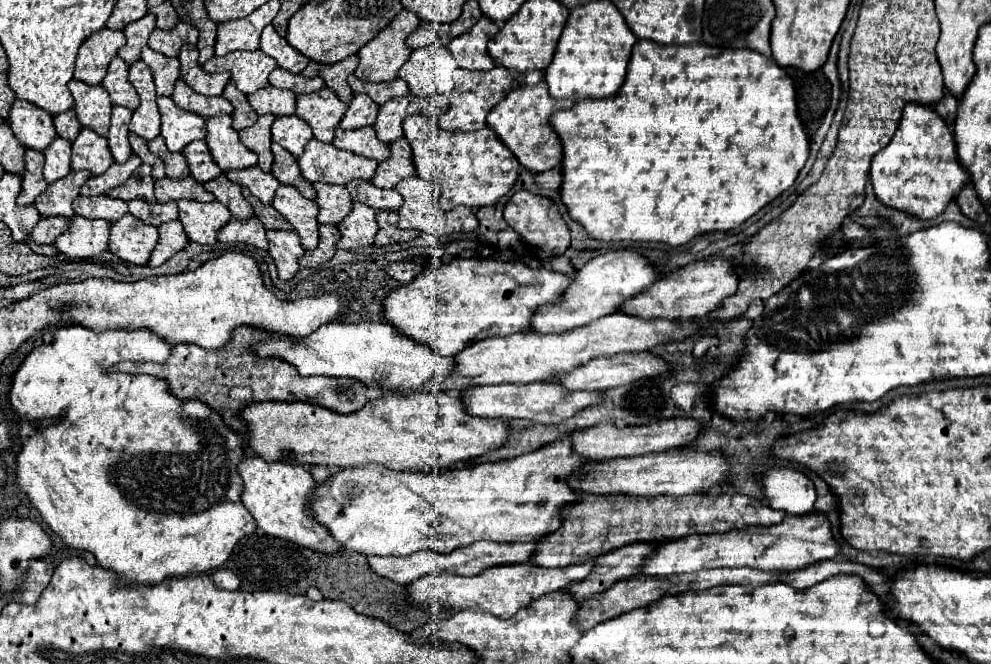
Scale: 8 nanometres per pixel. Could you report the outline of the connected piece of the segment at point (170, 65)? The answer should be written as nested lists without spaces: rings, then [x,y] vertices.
[[[144,46],[142,60],[152,68],[158,96],[170,96],[172,90],[174,90],[176,80],[180,78],[178,58],[168,58],[168,56],[164,56],[160,52],[152,52],[152,48]]]

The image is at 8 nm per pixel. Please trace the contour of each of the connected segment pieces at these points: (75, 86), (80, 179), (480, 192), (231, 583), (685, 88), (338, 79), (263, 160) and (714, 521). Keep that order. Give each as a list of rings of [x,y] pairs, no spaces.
[[[70,80],[68,88],[76,100],[74,110],[82,126],[92,128],[96,134],[106,136],[110,128],[112,102],[102,86],[90,86],[80,80]]]
[[[80,170],[80,172],[70,172],[68,176],[52,182],[44,194],[40,194],[40,198],[36,198],[36,208],[42,216],[64,216],[64,218],[72,218],[74,210],[72,210],[72,202],[78,198],[80,194],[80,186],[90,178],[92,174],[88,170]]]
[[[414,114],[402,122],[402,128],[414,152],[416,174],[440,186],[440,206],[444,210],[452,210],[456,206],[468,206],[474,210],[492,206],[518,178],[520,162],[488,126],[476,132],[446,132],[438,124],[430,122],[428,116]]]
[[[216,570],[210,574],[210,578],[220,590],[238,590],[240,586],[240,580],[232,570]]]
[[[638,40],[632,48],[632,58],[628,64],[628,76],[622,84],[618,96],[612,98],[584,98],[576,102],[570,110],[560,110],[552,118],[554,130],[564,146],[562,160],[562,202],[568,206],[570,216],[580,222],[590,238],[596,240],[634,240],[634,242],[666,242],[670,246],[680,246],[690,242],[694,236],[714,232],[714,230],[732,230],[746,222],[750,216],[760,212],[768,202],[788,190],[798,172],[804,168],[810,156],[810,140],[802,126],[796,106],[796,88],[792,78],[786,74],[782,66],[778,66],[772,58],[758,54],[756,50],[730,50],[730,48],[714,48],[702,42],[696,44],[672,44],[662,46],[650,40]]]
[[[354,54],[354,56],[348,56],[346,60],[336,62],[336,64],[330,64],[330,66],[310,62],[310,64],[302,70],[302,76],[320,76],[320,78],[326,82],[326,86],[328,86],[330,90],[334,90],[336,96],[338,96],[342,102],[348,104],[354,94],[352,94],[352,90],[350,90],[350,86],[348,86],[348,82],[346,82],[346,78],[348,78],[350,74],[354,74],[354,70],[358,68],[358,60],[360,60],[358,54]]]
[[[264,114],[256,120],[254,126],[246,128],[246,130],[240,130],[240,138],[242,138],[242,144],[246,148],[250,148],[252,152],[258,154],[258,166],[264,170],[264,172],[270,172],[272,168],[272,162],[274,162],[274,156],[270,152],[270,144],[272,144],[272,138],[270,138],[270,126],[274,122],[274,114]]]
[[[588,494],[584,502],[576,502],[568,514],[564,514],[564,526],[560,530],[538,540],[532,562],[536,566],[570,566],[574,562],[586,562],[600,554],[612,552],[632,542],[664,542],[676,540],[688,534],[722,534],[744,526],[772,526],[784,520],[784,510],[772,510],[758,498],[742,494],[692,494],[692,496],[628,496],[612,494],[598,496]]]

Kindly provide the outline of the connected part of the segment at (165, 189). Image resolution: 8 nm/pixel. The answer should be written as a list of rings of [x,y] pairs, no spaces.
[[[192,176],[186,178],[162,178],[154,182],[156,186],[156,200],[168,202],[168,200],[200,200],[200,202],[212,202],[214,194],[206,192],[200,182],[196,182]]]

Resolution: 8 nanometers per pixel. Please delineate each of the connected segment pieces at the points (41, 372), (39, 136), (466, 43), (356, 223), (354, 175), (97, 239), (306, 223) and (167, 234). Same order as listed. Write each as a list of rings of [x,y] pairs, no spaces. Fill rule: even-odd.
[[[72,324],[72,326],[58,326],[54,330],[54,338],[50,344],[36,346],[20,364],[16,374],[10,382],[8,400],[14,410],[14,416],[18,420],[18,444],[20,452],[16,456],[16,488],[20,494],[26,496],[26,500],[40,512],[42,520],[64,540],[66,546],[88,550],[94,554],[100,568],[110,570],[116,574],[116,580],[122,586],[130,584],[144,584],[144,586],[156,586],[162,584],[168,578],[174,576],[186,576],[186,574],[200,574],[206,570],[214,570],[222,566],[228,556],[232,554],[238,540],[244,536],[256,532],[256,522],[252,514],[246,510],[246,506],[240,502],[242,494],[242,478],[238,474],[238,464],[244,460],[244,450],[248,436],[242,436],[234,430],[230,430],[222,416],[208,408],[200,400],[178,400],[168,382],[156,376],[146,374],[120,374],[110,372],[110,368],[122,360],[152,360],[152,362],[164,362],[172,354],[172,344],[168,344],[162,336],[158,336],[152,330],[104,330],[94,332],[86,326]],[[44,420],[50,420],[50,424],[42,424]]]
[[[16,100],[12,104],[8,122],[18,142],[32,150],[46,150],[46,146],[58,136],[52,124],[52,114],[28,100]]]
[[[482,16],[468,34],[454,38],[448,44],[448,48],[450,48],[456,64],[466,70],[492,70],[496,64],[490,58],[486,44],[490,38],[494,38],[496,32],[498,32],[496,22]]]
[[[354,202],[352,212],[338,224],[340,228],[340,242],[338,248],[342,250],[354,250],[362,248],[374,242],[374,236],[378,232],[378,222],[376,222],[376,212],[360,202]]]
[[[312,138],[306,144],[304,154],[298,158],[298,166],[308,182],[348,184],[358,178],[370,180],[378,162]]]
[[[74,216],[70,228],[56,238],[56,248],[70,258],[96,258],[108,248],[110,224],[106,220],[86,220]]]
[[[280,184],[272,206],[294,226],[306,250],[318,246],[318,206],[314,200],[302,198],[296,188]]]
[[[170,220],[170,222],[164,222],[160,228],[160,240],[150,256],[150,262],[148,266],[154,268],[154,266],[160,266],[162,262],[166,262],[168,258],[172,258],[176,252],[180,252],[186,244],[188,244],[188,236],[184,232],[184,226],[180,220]]]

